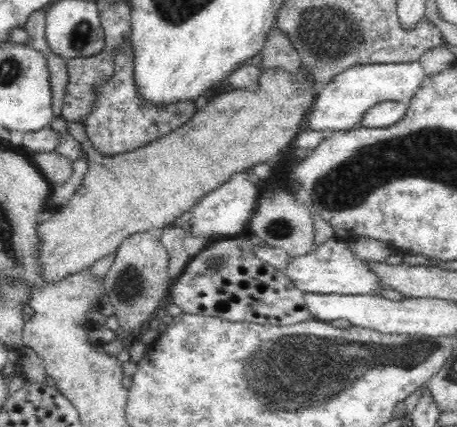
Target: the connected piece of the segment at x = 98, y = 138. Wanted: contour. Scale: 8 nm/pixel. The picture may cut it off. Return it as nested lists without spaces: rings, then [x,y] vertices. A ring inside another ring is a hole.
[[[121,38],[113,50],[112,72],[93,86],[93,99],[86,114],[86,134],[96,151],[103,155],[120,154],[134,150],[188,121],[194,114],[196,100],[184,100],[170,106],[145,106],[136,92],[132,40]]]

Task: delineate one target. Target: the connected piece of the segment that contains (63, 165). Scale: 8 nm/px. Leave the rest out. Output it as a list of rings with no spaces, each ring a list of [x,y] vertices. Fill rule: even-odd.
[[[26,152],[41,172],[44,179],[52,184],[66,184],[74,174],[71,160],[58,152]]]

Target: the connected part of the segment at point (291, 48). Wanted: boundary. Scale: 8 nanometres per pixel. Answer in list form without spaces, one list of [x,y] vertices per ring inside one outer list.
[[[277,23],[272,26],[260,55],[262,58],[262,70],[283,68],[285,72],[298,72],[298,70],[303,69],[300,57],[295,51],[295,46],[283,32],[279,31]]]

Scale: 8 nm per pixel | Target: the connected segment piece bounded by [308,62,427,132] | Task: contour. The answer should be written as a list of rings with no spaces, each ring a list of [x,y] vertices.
[[[419,62],[356,64],[334,76],[330,84],[320,88],[309,112],[311,130],[352,130],[360,125],[366,110],[380,102],[407,102],[427,74]]]

